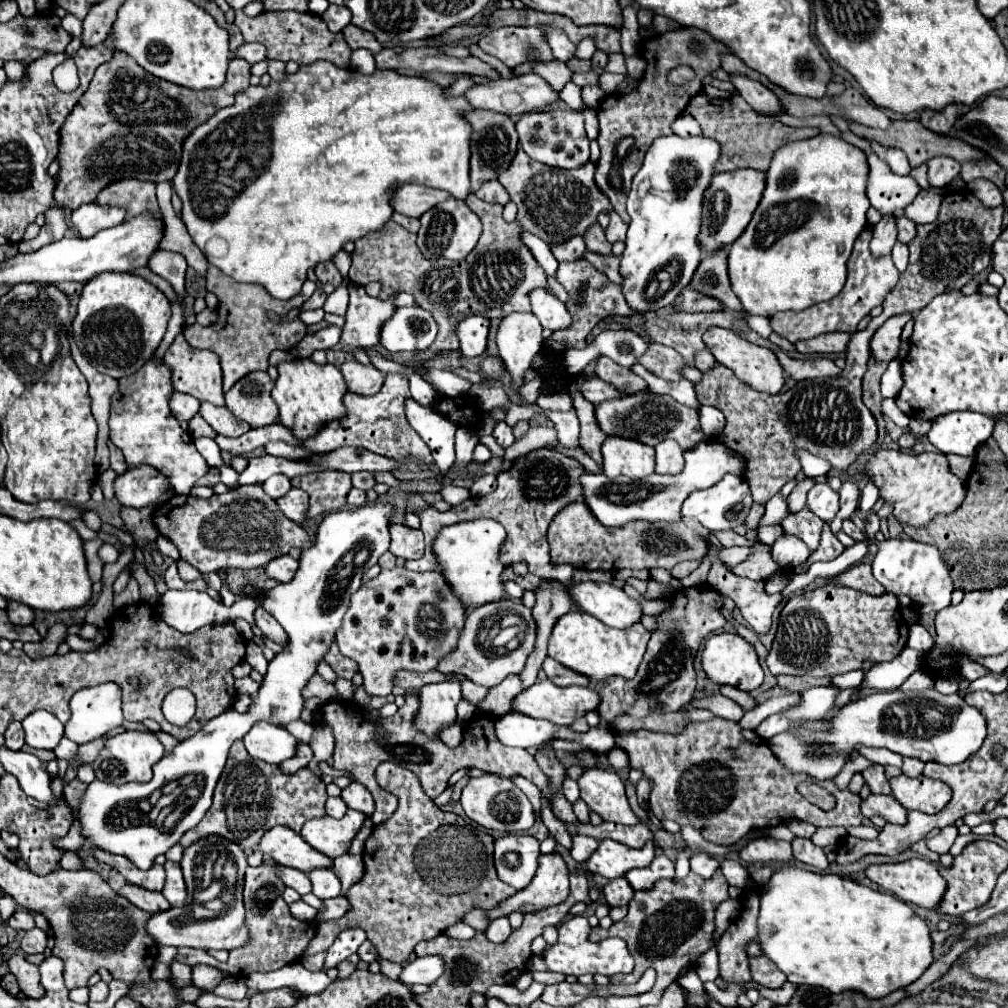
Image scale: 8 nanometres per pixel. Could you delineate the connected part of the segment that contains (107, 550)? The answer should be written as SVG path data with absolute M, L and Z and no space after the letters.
M105 543L105 545L101 545L101 549L99 549L99 557L101 557L103 563L115 563L117 557L119 557L119 551L117 551L113 545Z

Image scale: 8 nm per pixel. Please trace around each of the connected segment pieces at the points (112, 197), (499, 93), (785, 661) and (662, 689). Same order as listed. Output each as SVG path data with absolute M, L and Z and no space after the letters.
M139 179L113 181L97 193L95 203L125 209L127 211L125 221L131 221L141 213L153 213L155 217L161 215L153 181L139 181Z
M527 73L521 77L513 77L513 79L495 79L495 81L479 83L473 89L469 89L465 93L465 97L469 99L469 103L475 109L491 109L497 113L505 113L513 119L519 115L531 113L531 111L543 111L559 101L559 93L543 77L539 77L535 73Z
M823 585L785 603L767 665L773 675L839 675L861 669L865 661L895 659L903 651L905 641L907 623L893 593L873 597L853 589Z
M701 583L689 589L665 589L663 601L669 603L665 611L655 615L655 631L651 633L645 657L637 669L633 679L625 677L609 677L605 681L595 683L595 691L601 697L599 713L603 719L613 721L619 713L633 713L643 715L649 711L657 701L665 705L669 711L677 711L685 707L695 693L697 687L697 671L695 671L695 655L699 651L701 641L713 633L721 631L725 625L725 617L721 615L723 597L709 585Z

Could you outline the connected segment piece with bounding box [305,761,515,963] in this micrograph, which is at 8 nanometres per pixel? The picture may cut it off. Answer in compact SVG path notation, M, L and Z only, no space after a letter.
M385 761L377 767L375 777L381 789L393 793L399 799L399 807L385 823L375 825L371 835L365 841L365 849L363 849L365 875L347 893L351 909L341 919L325 921L317 927L317 933L307 945L305 955L327 951L343 929L361 927L367 933L367 939L375 945L381 959L387 959L393 963L405 963L419 941L433 939L445 933L447 927L459 923L463 915L469 913L471 909L475 907L495 909L499 907L501 901L505 901L507 897L515 893L513 887L501 883L501 879L497 877L495 863L493 863L495 839L489 833L485 833L483 827L475 823L467 823L463 817L459 817L453 811L439 809L433 801L425 797L417 777L409 773L409 769L403 769L395 763Z

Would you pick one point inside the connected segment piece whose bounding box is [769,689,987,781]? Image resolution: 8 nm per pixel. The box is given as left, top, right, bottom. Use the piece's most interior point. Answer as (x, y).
(934, 727)

